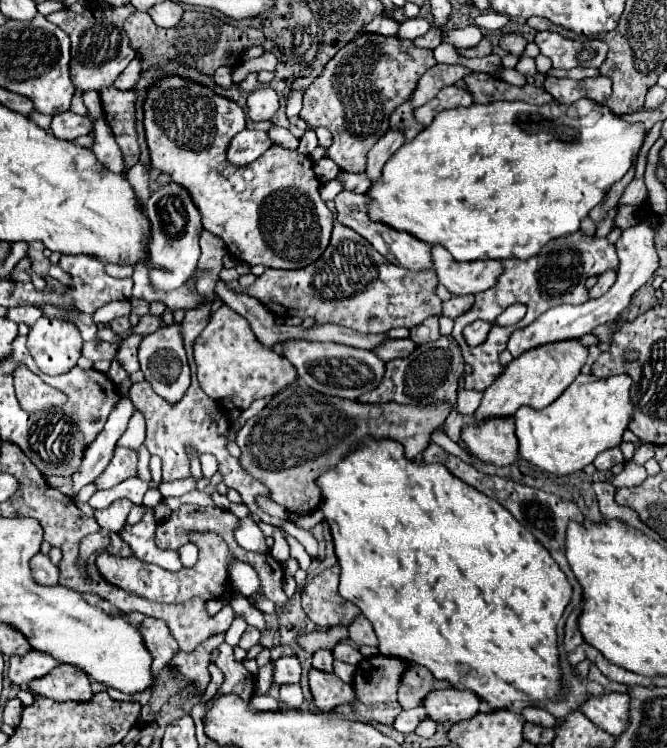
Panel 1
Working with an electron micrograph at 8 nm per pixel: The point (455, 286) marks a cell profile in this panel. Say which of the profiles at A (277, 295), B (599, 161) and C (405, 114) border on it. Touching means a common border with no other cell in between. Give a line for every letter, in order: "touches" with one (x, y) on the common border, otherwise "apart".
A: touches (436, 275)
B: touches (462, 261)
C: apart

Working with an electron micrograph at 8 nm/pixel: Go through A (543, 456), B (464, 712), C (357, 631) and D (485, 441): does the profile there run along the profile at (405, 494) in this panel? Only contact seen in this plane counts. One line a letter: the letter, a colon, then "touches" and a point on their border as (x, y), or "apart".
A: apart
B: touches (468, 690)
C: touches (372, 626)
D: apart

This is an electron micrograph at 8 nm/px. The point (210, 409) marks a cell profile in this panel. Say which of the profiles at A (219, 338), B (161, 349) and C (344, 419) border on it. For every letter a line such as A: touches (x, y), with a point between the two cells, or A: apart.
A: touches (207, 394)
B: touches (161, 395)
C: touches (254, 477)

